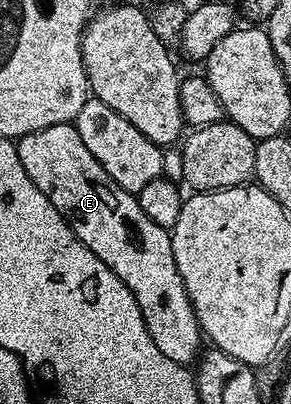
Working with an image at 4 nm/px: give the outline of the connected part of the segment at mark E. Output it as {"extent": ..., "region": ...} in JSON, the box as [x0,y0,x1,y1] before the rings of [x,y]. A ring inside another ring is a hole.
{"extent":[17,124,204,366],"region":[[[73,124],[44,127],[40,131],[32,131],[28,135],[17,138],[20,163],[24,163],[24,171],[28,171],[28,179],[48,195],[52,207],[60,211],[60,215],[70,224],[75,237],[103,261],[112,272],[119,277],[132,291],[136,303],[140,307],[140,315],[144,315],[144,323],[148,327],[148,335],[152,335],[152,343],[156,343],[163,355],[168,355],[176,363],[189,366],[199,356],[204,345],[204,334],[198,326],[196,311],[188,299],[188,291],[184,287],[184,279],[180,279],[180,271],[176,271],[176,255],[172,255],[172,239],[170,230],[152,223],[144,210],[140,208],[137,196],[124,187],[117,185],[96,163],[92,151],[84,147],[84,139],[80,139],[77,128]]]}

